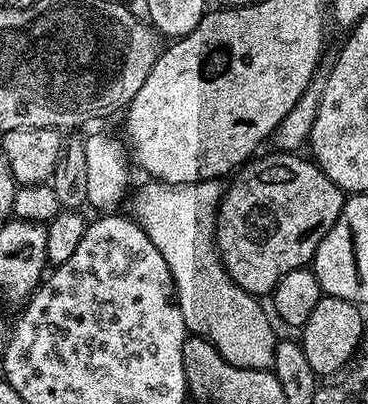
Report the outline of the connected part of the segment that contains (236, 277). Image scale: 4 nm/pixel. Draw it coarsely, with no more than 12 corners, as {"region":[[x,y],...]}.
{"region":[[297,152],[244,163],[221,195],[229,279],[272,295],[312,263],[347,197]]}

